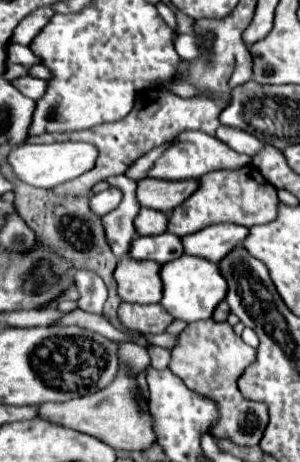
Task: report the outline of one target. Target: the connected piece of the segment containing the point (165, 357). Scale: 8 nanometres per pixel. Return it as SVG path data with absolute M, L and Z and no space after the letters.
M150 345L148 355L150 355L150 365L154 369L166 369L168 363L170 363L170 349L166 349L166 347Z

